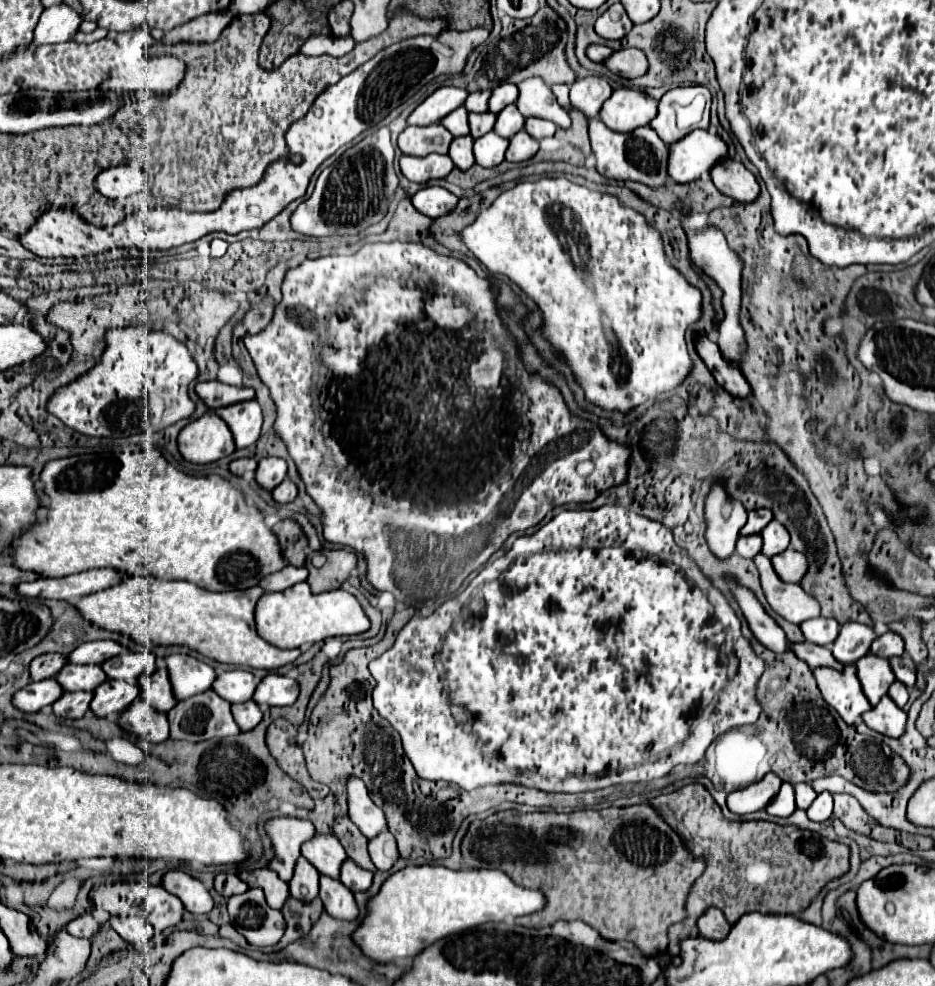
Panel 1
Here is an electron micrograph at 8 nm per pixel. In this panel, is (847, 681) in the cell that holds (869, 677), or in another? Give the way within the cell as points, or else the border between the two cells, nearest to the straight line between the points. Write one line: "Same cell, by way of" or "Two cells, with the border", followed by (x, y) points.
Two cells, with the border (855, 664), (855, 666), (857, 667), (857, 676), (860, 680), (864, 695), (866, 695), (867, 700), (870, 701), (870, 705), (873, 706)

